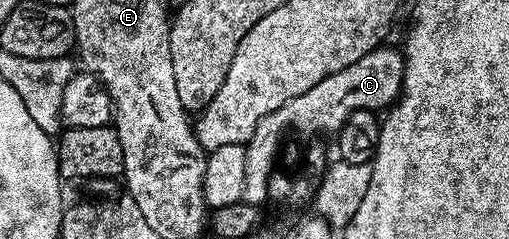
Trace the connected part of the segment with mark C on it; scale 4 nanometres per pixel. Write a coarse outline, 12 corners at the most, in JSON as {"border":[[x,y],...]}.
{"border":[[384,44],[261,116],[243,146],[243,201],[269,198],[290,130],[334,135],[403,93]]}

